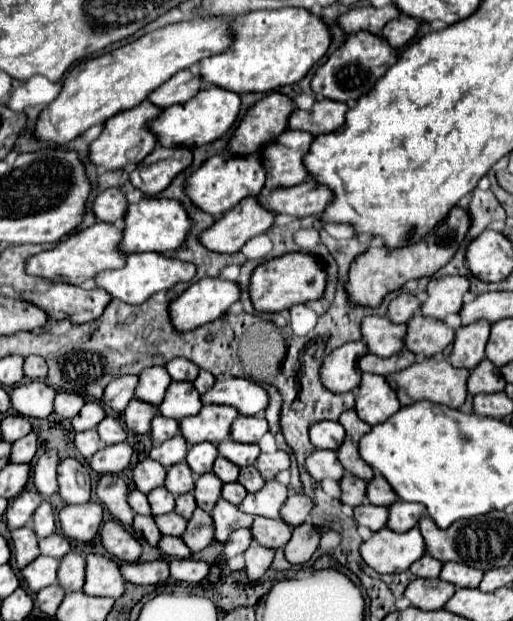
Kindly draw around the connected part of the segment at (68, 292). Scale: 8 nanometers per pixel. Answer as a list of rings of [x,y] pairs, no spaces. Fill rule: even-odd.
[[[53,283],[45,293],[21,293],[19,297],[39,305],[47,311],[49,323],[69,317],[75,323],[85,323],[99,317],[111,303],[111,295],[105,289],[81,289],[69,283]]]

